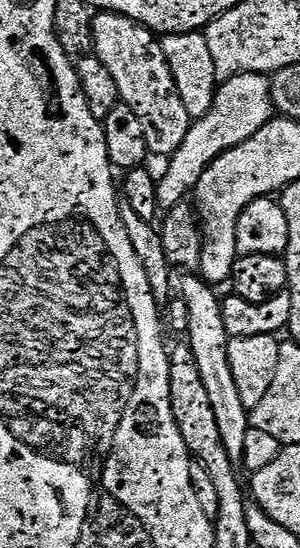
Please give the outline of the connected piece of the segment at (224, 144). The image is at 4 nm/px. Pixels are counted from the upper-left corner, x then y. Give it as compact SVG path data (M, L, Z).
M246 71L227 77L217 87L210 111L191 123L184 143L169 157L168 168L156 184L159 209L165 212L185 201L212 159L250 139L263 124L270 121L271 117L270 78L267 75L257 71Z

